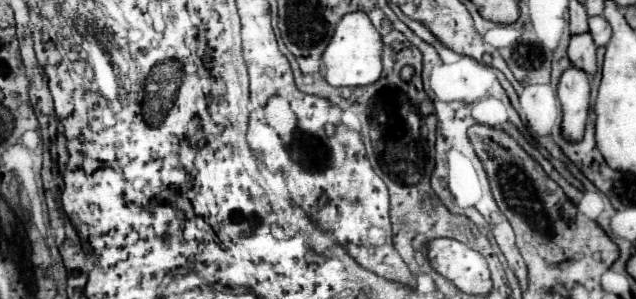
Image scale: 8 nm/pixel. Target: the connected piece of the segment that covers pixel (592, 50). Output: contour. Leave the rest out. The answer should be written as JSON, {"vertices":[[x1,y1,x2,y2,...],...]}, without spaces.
{"vertices":[[590,33,574,35,570,39,568,59,570,59,570,63,574,67,586,71,588,75,594,75,596,73,596,45,594,45]]}

